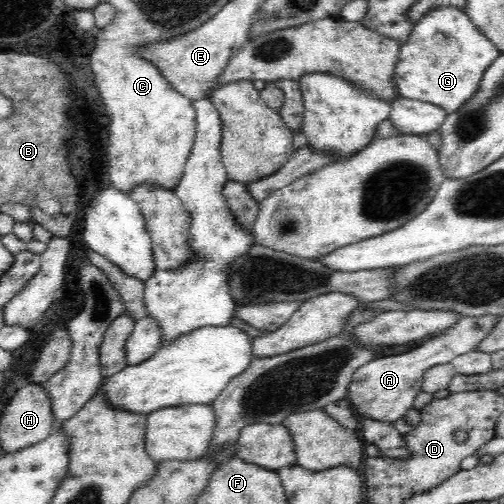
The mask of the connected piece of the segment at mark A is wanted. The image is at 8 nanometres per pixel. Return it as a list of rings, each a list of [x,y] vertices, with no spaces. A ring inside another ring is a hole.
[[[492,314],[480,317],[464,316],[456,325],[446,329],[443,335],[436,335],[411,351],[383,356],[358,367],[346,396],[357,418],[366,417],[374,421],[393,423],[402,418],[414,406],[414,400],[421,392],[421,385],[429,368],[450,363],[457,356],[476,349],[494,330],[499,318]]]

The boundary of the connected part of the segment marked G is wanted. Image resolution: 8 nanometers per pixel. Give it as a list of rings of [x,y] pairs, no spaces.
[[[437,6],[415,22],[410,36],[400,45],[394,82],[400,97],[432,103],[442,107],[446,114],[453,113],[478,90],[485,70],[500,53],[500,49],[470,21],[468,13],[454,6]]]

